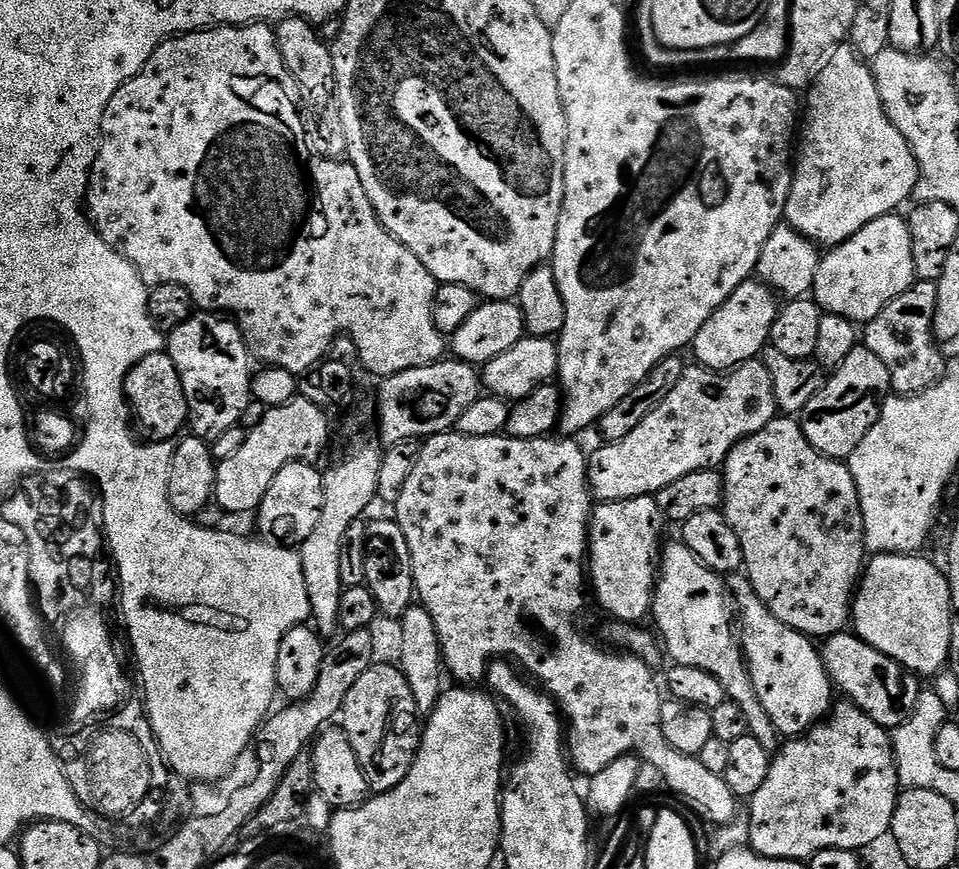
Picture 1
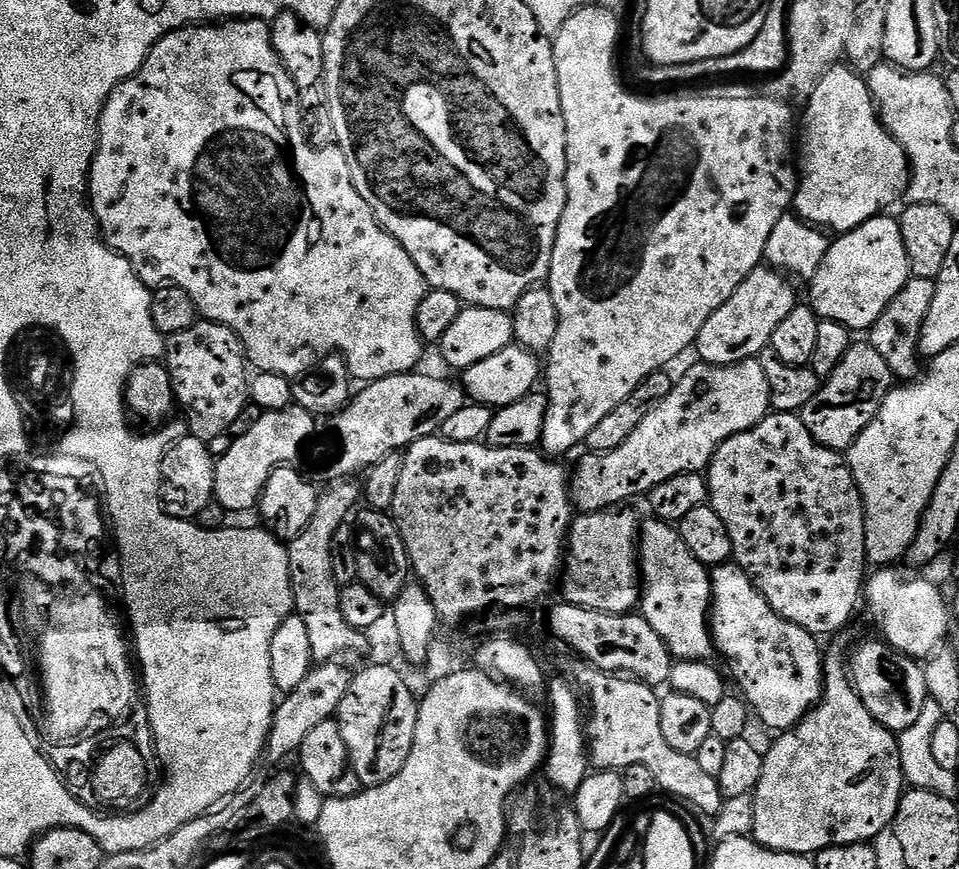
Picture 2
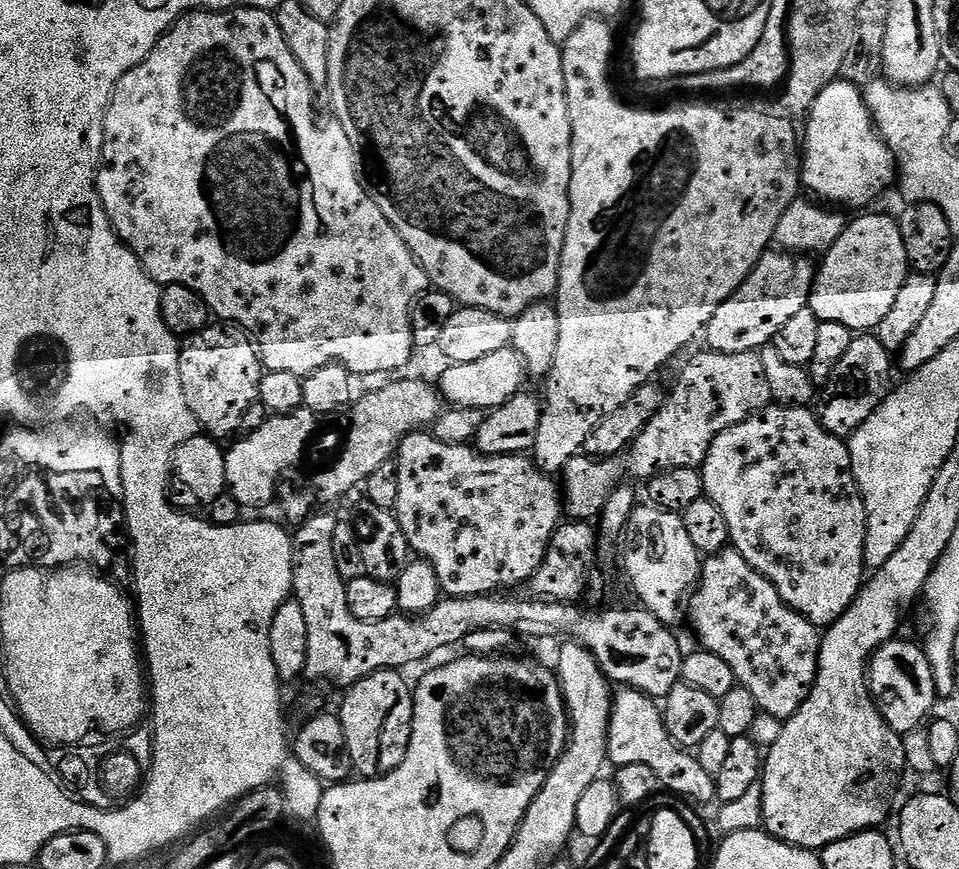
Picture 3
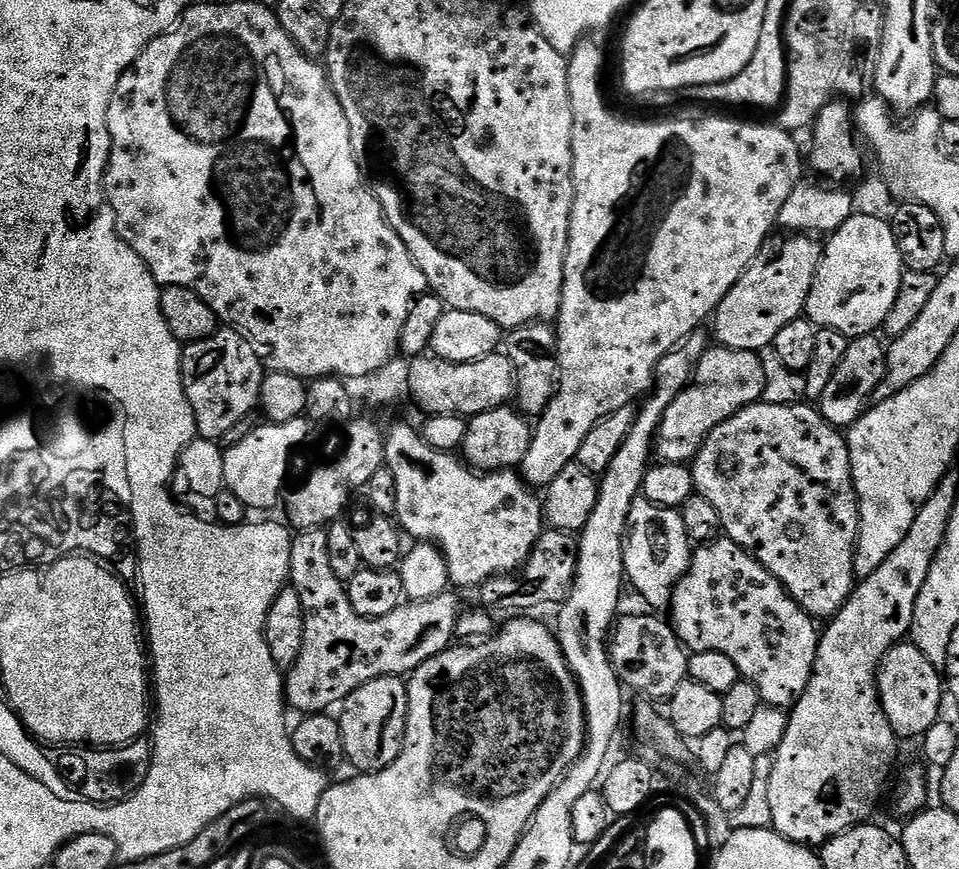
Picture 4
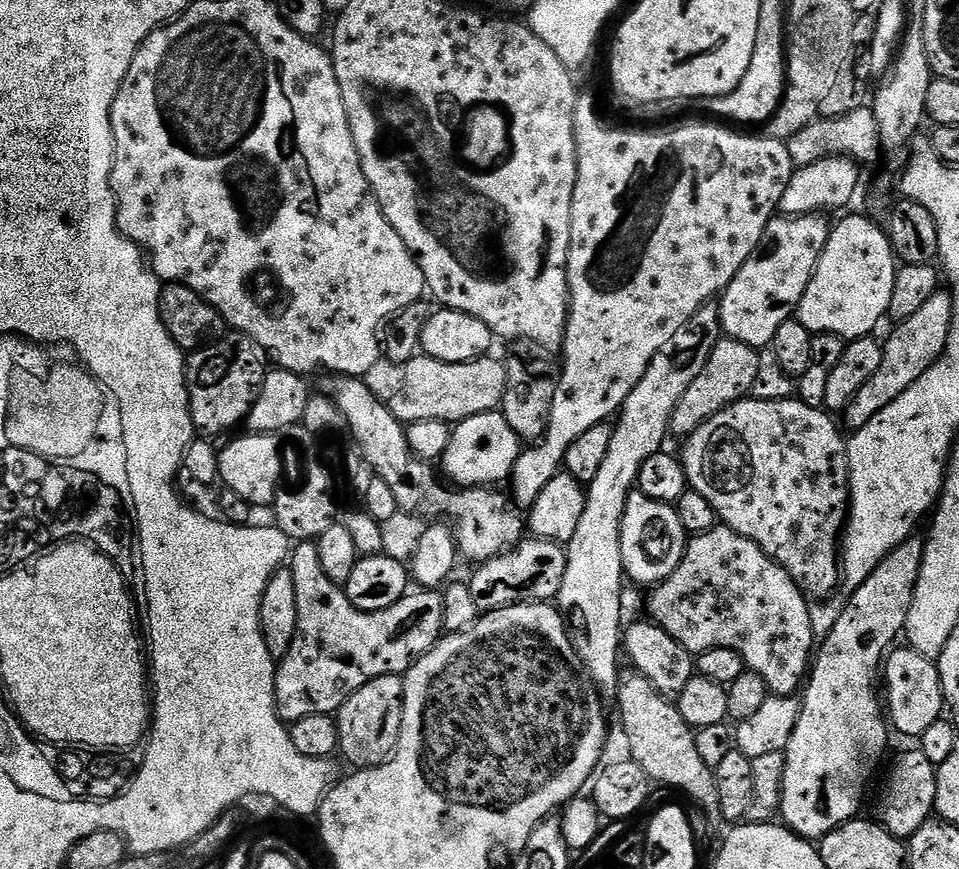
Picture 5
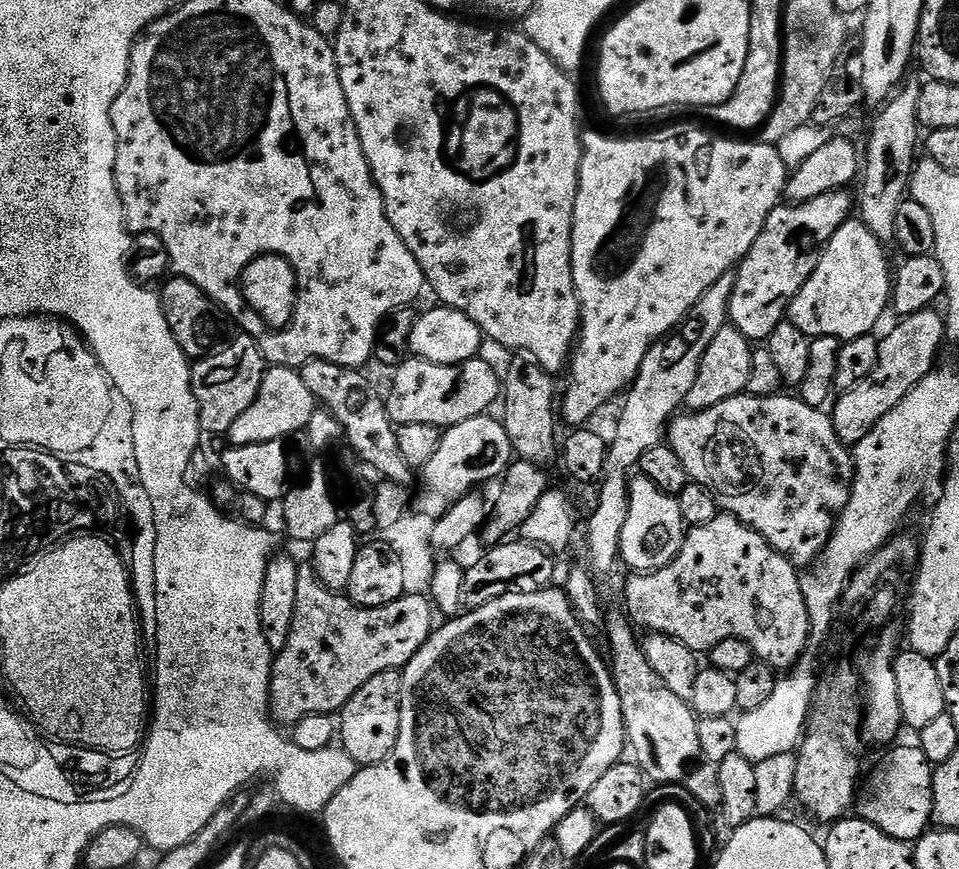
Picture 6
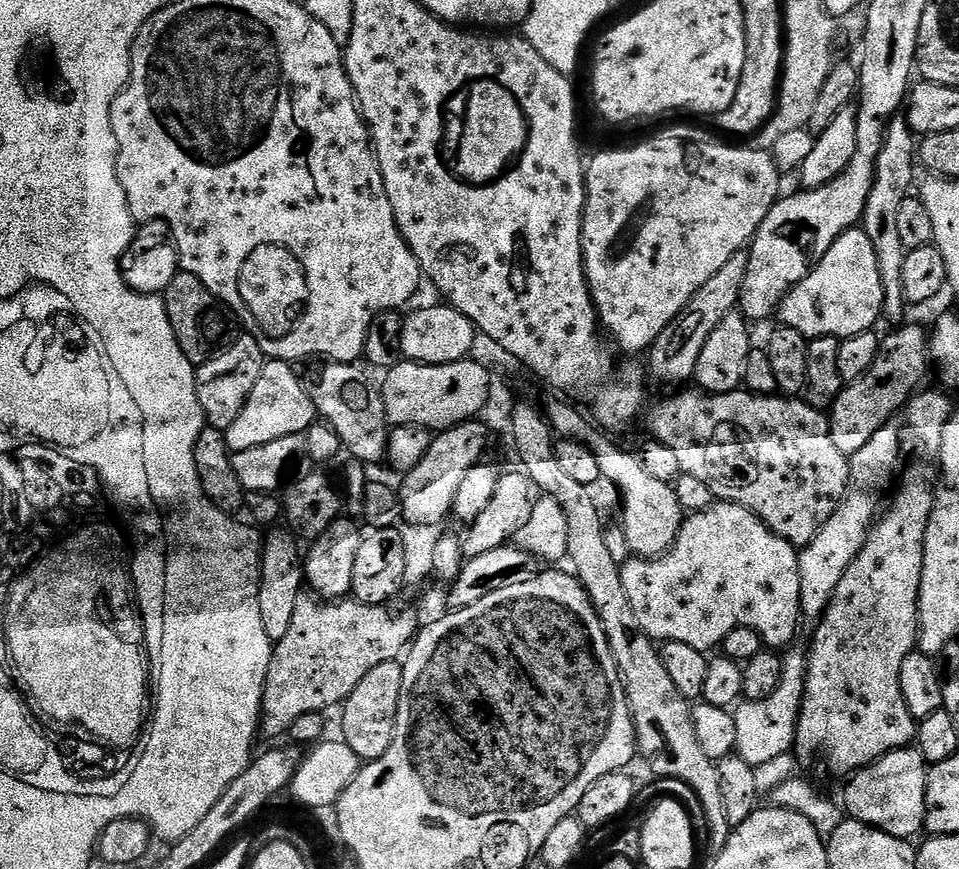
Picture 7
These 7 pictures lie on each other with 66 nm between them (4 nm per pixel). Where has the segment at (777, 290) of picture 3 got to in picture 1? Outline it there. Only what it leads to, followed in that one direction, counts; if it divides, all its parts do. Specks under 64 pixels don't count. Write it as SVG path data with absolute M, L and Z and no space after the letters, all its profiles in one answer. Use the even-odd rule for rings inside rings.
M750 278L738 286L738 290L734 290L734 294L730 294L730 298L726 298L726 302L714 310L706 326L698 330L690 345L690 352L696 355L695 363L710 372L723 374L740 367L747 360L757 359L769 347L777 311L776 293L761 284L759 279Z

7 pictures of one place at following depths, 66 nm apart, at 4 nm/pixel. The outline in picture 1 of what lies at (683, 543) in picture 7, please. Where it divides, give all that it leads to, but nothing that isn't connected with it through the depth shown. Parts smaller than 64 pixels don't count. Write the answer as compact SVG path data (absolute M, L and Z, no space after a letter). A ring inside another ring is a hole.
M729 575L726 583L738 613L740 647L744 650L754 694L758 702L762 702L762 710L766 710L781 737L804 735L821 723L834 707L834 685L824 665L821 649L812 645L815 644L813 637L803 636L798 630L786 626L786 622L778 622L758 598L747 575Z

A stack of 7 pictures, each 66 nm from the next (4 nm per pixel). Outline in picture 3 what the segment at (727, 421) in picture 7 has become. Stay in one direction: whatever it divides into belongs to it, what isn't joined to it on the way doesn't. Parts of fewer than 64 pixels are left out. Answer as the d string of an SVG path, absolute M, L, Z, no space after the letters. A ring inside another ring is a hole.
M769 406L759 414L753 414L748 419L722 430L718 438L710 446L702 465L702 475L704 477L704 495L718 510L722 510L722 515L726 517L728 527L728 538L731 547L758 574L762 574L778 590L778 594L789 604L798 614L802 614L811 624L817 628L827 629L829 624L838 622L842 614L854 602L854 598L859 594L861 588L866 583L866 565L864 563L864 547L866 546L866 530L868 529L868 519L866 518L866 506L860 493L860 487L856 485L856 479L852 473L852 459L847 443L841 437L827 432L820 424L820 417L811 407L807 408L781 408L779 406Z

